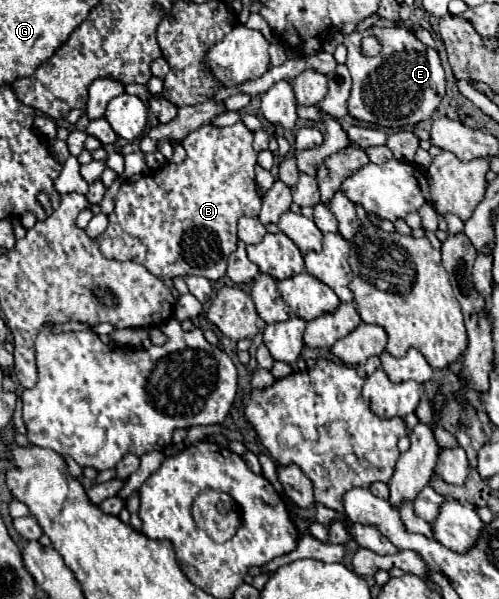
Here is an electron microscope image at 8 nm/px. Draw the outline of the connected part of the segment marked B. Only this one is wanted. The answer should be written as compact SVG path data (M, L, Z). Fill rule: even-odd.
M236 122L228 128L204 124L184 138L186 158L182 164L166 164L164 168L142 176L138 182L122 182L116 208L108 216L108 228L98 236L98 248L108 260L130 260L146 266L158 278L204 276L210 282L226 274L228 256L236 250L236 222L240 216L258 216L262 196L256 188L254 164L258 152L252 148L254 134Z

